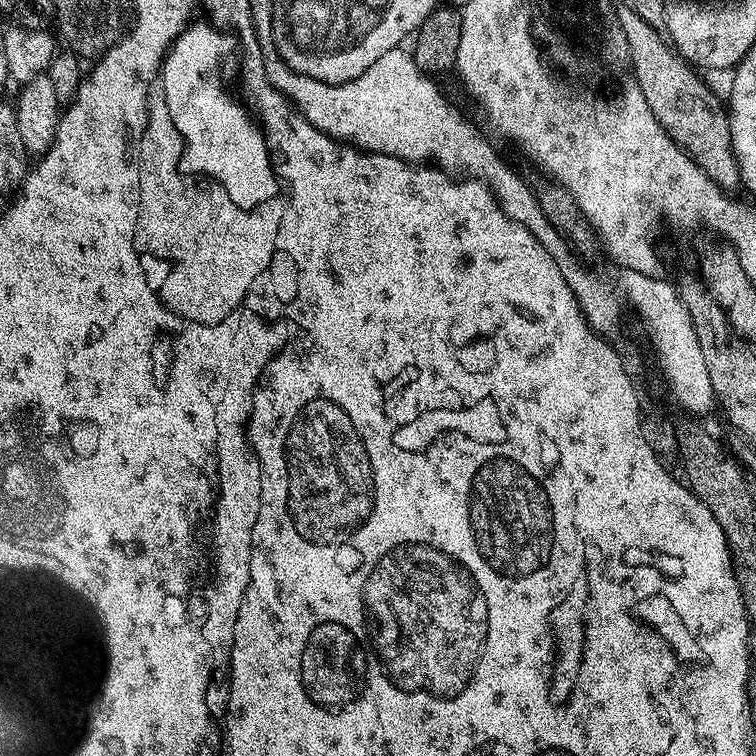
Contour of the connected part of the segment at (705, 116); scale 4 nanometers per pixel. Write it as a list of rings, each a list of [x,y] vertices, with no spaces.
[[[631,10],[619,13],[620,25],[626,34],[628,60],[632,64],[635,84],[646,94],[650,108],[658,122],[667,130],[672,139],[688,153],[706,174],[725,190],[741,187],[740,167],[732,149],[732,135],[728,121],[727,107],[706,86],[697,69],[689,64],[661,33]]]

